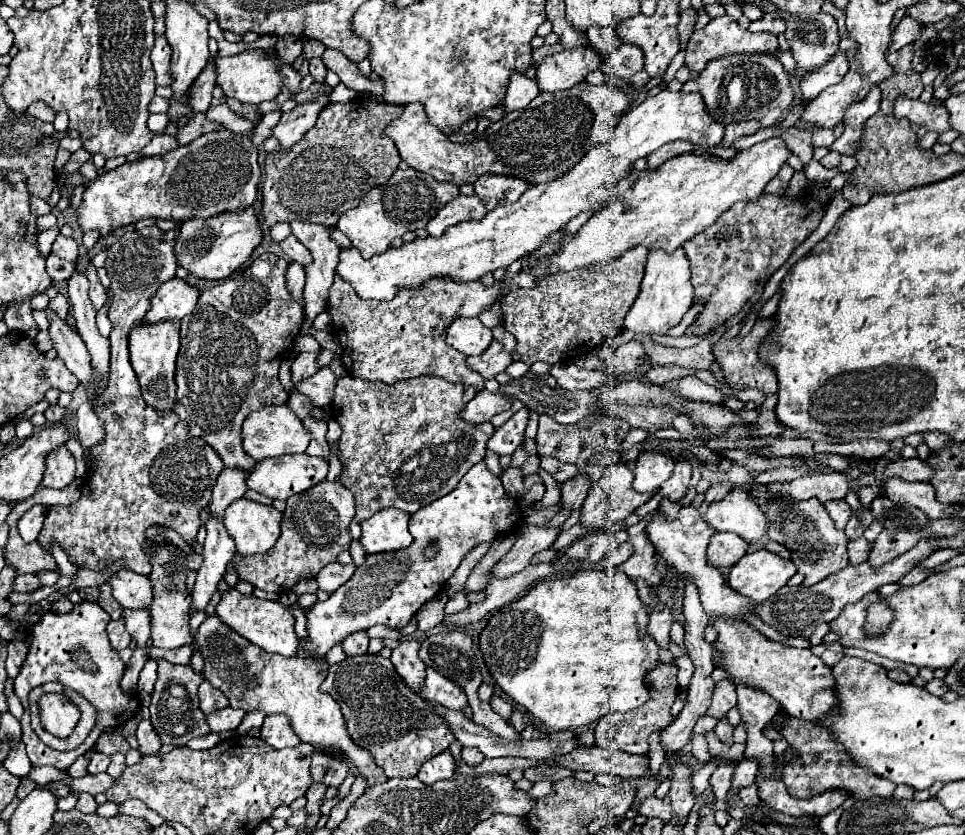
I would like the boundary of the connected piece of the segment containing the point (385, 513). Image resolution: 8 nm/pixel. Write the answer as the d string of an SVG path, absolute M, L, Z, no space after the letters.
M383 509L381 513L375 513L371 519L361 525L361 545L367 555L373 553L385 553L385 551L401 551L411 547L413 537L407 529L409 515L399 509Z

